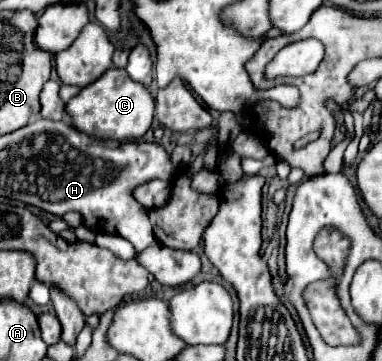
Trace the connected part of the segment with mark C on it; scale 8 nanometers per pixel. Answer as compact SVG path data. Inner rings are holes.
M109 68L91 86L83 88L75 98L71 98L67 110L73 118L73 126L79 132L99 140L135 140L151 128L155 116L155 98L149 86L133 82L125 70Z

